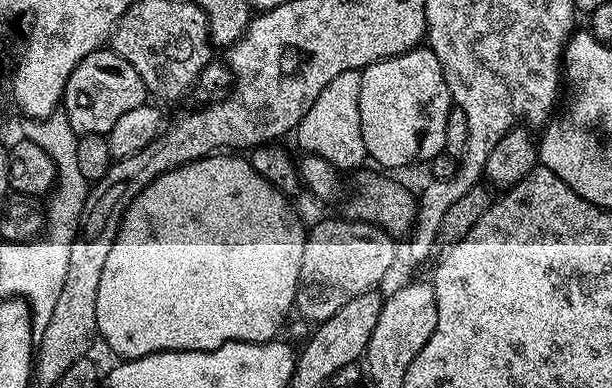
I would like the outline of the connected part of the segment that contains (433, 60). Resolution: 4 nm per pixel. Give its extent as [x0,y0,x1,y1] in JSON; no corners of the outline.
[359,47,454,170]

